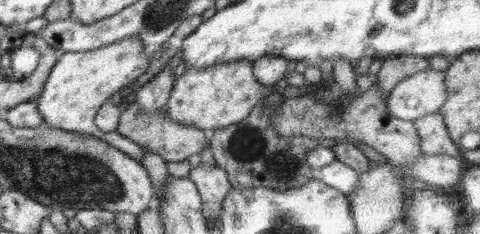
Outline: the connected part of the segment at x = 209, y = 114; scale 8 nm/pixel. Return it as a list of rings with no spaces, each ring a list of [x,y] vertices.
[[[247,60],[217,64],[211,68],[187,67],[171,89],[166,104],[168,117],[201,130],[219,130],[240,123],[255,106],[275,92],[275,86],[257,81],[252,69],[252,62]]]

